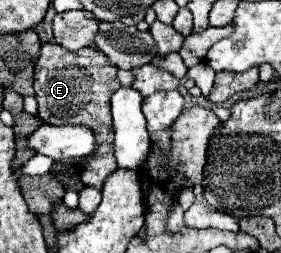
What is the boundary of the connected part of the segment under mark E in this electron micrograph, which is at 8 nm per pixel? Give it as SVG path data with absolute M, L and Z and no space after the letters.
M43 44L39 60L35 64L35 98L39 104L39 118L53 126L79 124L93 130L97 136L97 152L85 156L81 162L81 182L97 190L103 188L103 180L117 168L113 150L113 126L111 126L111 96L121 88L117 80L117 66L109 62L103 54L93 48L83 48L81 52L67 52L57 44Z

